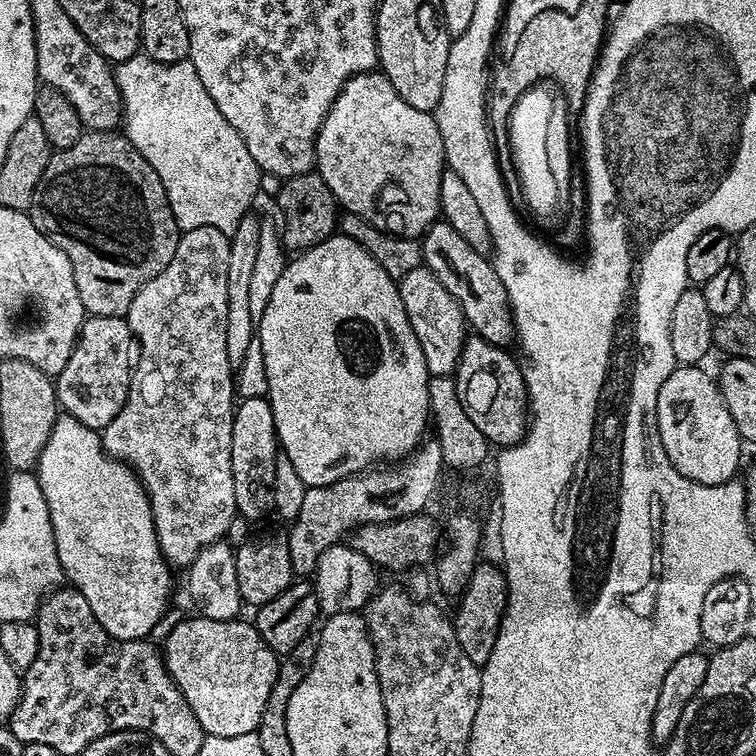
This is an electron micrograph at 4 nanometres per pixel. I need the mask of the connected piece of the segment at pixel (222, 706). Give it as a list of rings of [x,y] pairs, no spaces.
[[[193,614],[189,620],[178,621],[162,643],[164,665],[168,667],[176,689],[184,695],[190,710],[194,710],[194,718],[198,718],[202,730],[218,738],[238,738],[238,734],[256,731],[262,710],[266,710],[266,698],[270,698],[270,690],[274,690],[274,678],[280,669],[278,653],[261,638],[255,623],[248,621],[247,624],[242,619],[215,620]]]

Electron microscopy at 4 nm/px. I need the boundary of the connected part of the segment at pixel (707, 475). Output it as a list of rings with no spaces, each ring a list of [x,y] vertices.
[[[678,366],[658,390],[656,421],[666,458],[678,474],[700,485],[720,485],[733,479],[740,468],[742,441],[734,418],[726,408],[682,408],[682,388],[713,388],[717,381],[700,366]]]

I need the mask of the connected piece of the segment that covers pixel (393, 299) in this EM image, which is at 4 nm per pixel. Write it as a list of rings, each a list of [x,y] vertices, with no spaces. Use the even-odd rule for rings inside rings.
[[[334,234],[328,240],[324,240],[320,244],[315,244],[313,248],[303,249],[299,254],[285,263],[282,270],[282,278],[278,278],[278,283],[274,286],[274,290],[270,293],[270,302],[266,302],[266,310],[258,317],[258,350],[262,354],[264,359],[264,365],[266,366],[266,378],[268,379],[268,394],[267,400],[272,403],[272,409],[274,410],[274,426],[276,427],[276,438],[279,447],[282,449],[283,455],[290,458],[290,462],[294,462],[294,470],[298,470],[298,474],[302,478],[302,482],[310,488],[317,488],[318,486],[326,486],[327,484],[333,484],[336,480],[341,480],[347,476],[355,476],[365,470],[371,469],[377,462],[400,462],[405,458],[412,455],[418,447],[420,447],[422,441],[425,439],[426,433],[430,428],[430,413],[429,413],[429,401],[428,401],[428,382],[430,379],[430,373],[426,366],[426,358],[422,354],[422,346],[418,342],[418,338],[414,334],[414,330],[410,326],[410,318],[406,318],[406,306],[402,306],[402,294],[400,293],[400,286],[397,281],[393,280],[390,274],[386,274],[386,270],[382,270],[382,266],[378,266],[378,262],[374,262],[374,258],[360,245],[358,242],[354,242],[354,238],[343,234]]]

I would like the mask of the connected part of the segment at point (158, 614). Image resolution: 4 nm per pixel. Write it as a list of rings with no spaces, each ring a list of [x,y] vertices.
[[[67,414],[57,415],[34,471],[36,481],[42,486],[42,498],[46,498],[50,510],[50,526],[54,530],[56,553],[65,581],[86,598],[106,634],[116,640],[151,637],[168,608],[174,572],[160,552],[148,491],[139,476],[104,451],[104,441],[97,429]]]

